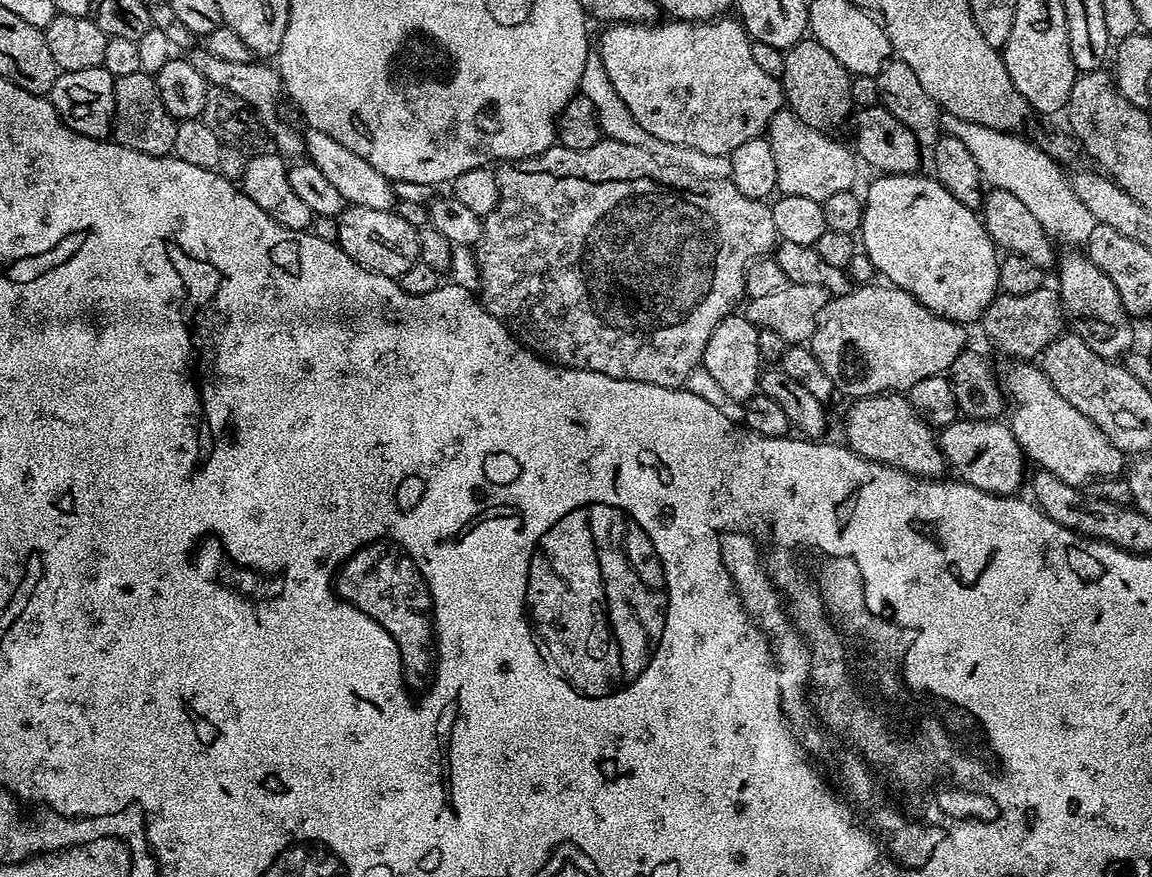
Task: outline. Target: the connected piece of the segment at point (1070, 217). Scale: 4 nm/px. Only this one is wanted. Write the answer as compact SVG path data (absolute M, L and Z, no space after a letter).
M948 113L941 117L941 127L947 135L952 135L965 144L966 150L970 151L970 155L974 157L974 162L978 165L981 179L992 188L1000 184L1000 189L1006 190L1007 193L1021 199L1029 207L1030 214L1033 214L1034 218L1038 219L1048 236L1058 242L1062 240L1068 243L1068 246L1082 246L1088 242L1090 233L1097 224L1096 219L1094 219L1090 210L1083 205L1082 200L1074 194L1069 177L1067 175L1064 176L1061 170L1063 167L1045 152L1043 147L1030 144L1017 133L994 130L993 127L968 122L966 119Z

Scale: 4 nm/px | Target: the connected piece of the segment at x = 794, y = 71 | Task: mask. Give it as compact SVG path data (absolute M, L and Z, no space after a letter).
M805 38L799 40L793 48L784 52L784 69L779 81L784 90L784 99L787 107L806 126L814 126L819 132L835 133L835 128L840 128L844 123L849 123L854 112L851 98L851 82L853 77L822 46L817 40Z

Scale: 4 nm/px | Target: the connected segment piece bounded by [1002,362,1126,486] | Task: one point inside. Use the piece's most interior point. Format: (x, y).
(1060, 440)

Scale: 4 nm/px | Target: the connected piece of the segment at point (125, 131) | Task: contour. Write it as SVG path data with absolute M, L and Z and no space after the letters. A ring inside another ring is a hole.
M135 72L115 77L114 118L111 135L115 143L130 150L138 150L147 156L169 155L174 146L174 134L178 121L162 106L162 94L158 94L155 75Z

